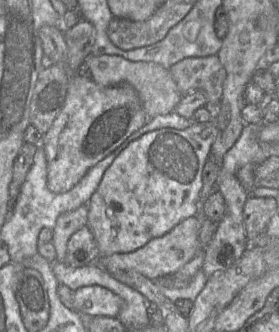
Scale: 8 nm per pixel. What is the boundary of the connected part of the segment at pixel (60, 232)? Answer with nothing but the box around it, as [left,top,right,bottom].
[51,205,88,262]

